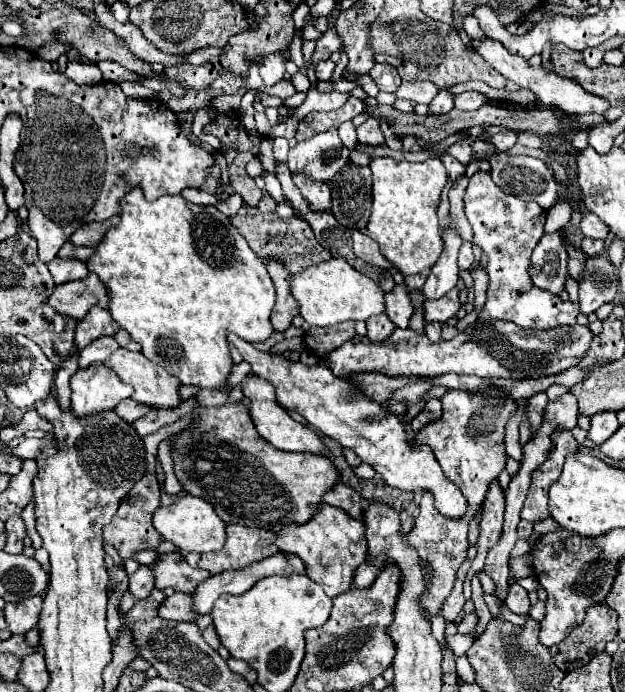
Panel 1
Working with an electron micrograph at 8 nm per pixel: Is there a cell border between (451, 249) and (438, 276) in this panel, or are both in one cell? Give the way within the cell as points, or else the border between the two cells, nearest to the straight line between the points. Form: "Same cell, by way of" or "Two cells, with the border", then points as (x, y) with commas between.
Same cell, by way of (449, 265)

